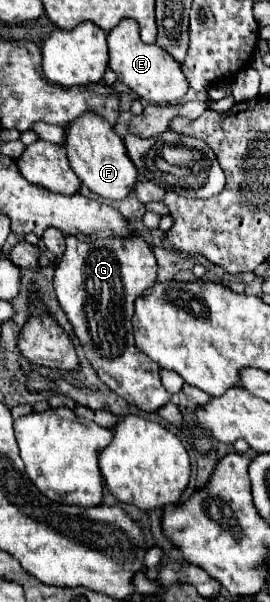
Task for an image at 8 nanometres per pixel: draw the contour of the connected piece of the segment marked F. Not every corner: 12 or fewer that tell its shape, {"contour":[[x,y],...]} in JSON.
{"contour":[[100,114],[70,122],[64,148],[90,192],[120,200],[136,184],[122,138]]}

